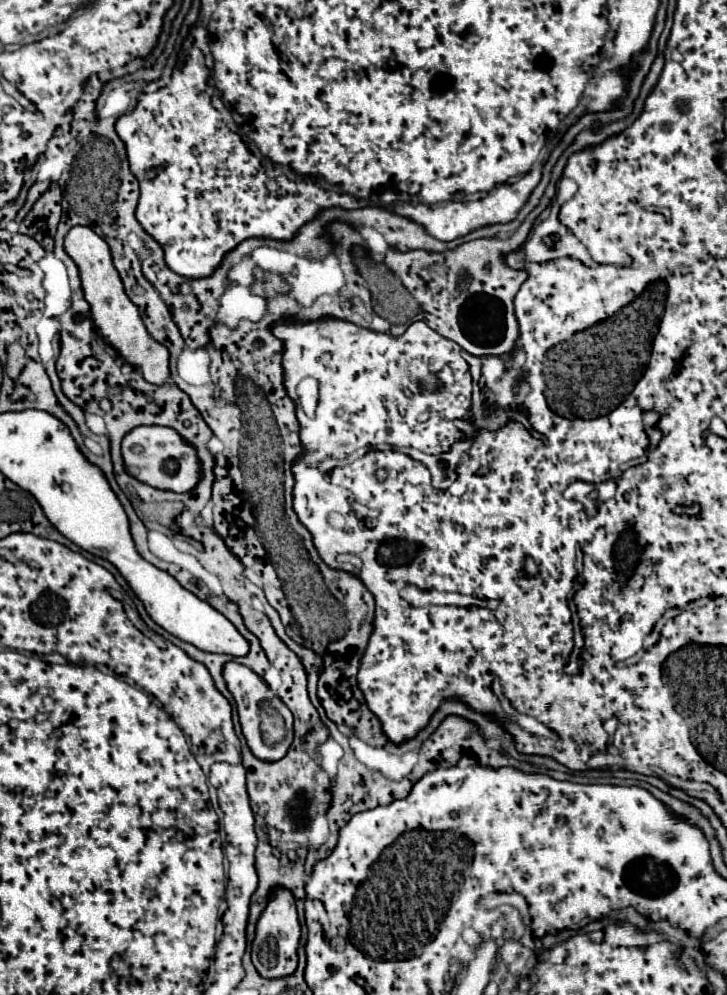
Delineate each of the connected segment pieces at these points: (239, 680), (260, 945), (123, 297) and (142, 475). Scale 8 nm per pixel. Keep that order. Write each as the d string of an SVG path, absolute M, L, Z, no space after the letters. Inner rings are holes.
M229 661L229 663L225 665L225 669L223 669L223 677L225 677L225 681L227 681L229 691L233 693L235 701L237 701L239 721L241 721L243 735L245 735L245 739L247 739L247 745L249 745L251 753L253 753L257 759L261 759L261 761L279 761L279 759L283 759L285 753L287 753L287 749L289 749L289 745L291 745L291 741L293 741L293 715L291 715L291 711L289 711L289 709L285 707L285 703L269 689L269 685L267 685L257 673L253 673L249 667L239 665L237 661ZM263 701L267 701L273 709L277 709L277 713L285 719L285 725L287 725L287 737L285 737L285 741L283 741L281 745L277 745L277 747L265 745L265 743L263 743L263 737L261 737L259 713L261 713L261 703L263 703Z
M275 889L273 899L265 907L263 915L259 917L257 935L251 943L251 957L253 957L253 965L259 971L259 975L265 979L281 979L281 977L293 975L299 963L297 959L299 937L301 937L301 927L299 927L297 913L295 913L295 899L291 891Z
M79 225L67 233L65 251L71 255L71 259L79 267L83 293L91 305L93 323L99 329L99 333L103 335L103 339L119 351L121 359L125 359L127 363L137 367L149 383L153 383L153 385L167 383L171 377L169 349L165 345L157 343L149 335L137 305L133 305L133 301L129 301L125 287L123 287L123 281L113 265L113 257L111 257L111 251L109 251L109 245L105 243L105 239L99 237L93 229Z
M137 427L123 439L121 451L127 471L151 487L187 493L197 487L197 481L201 481L201 461L197 457L197 449L171 427Z

